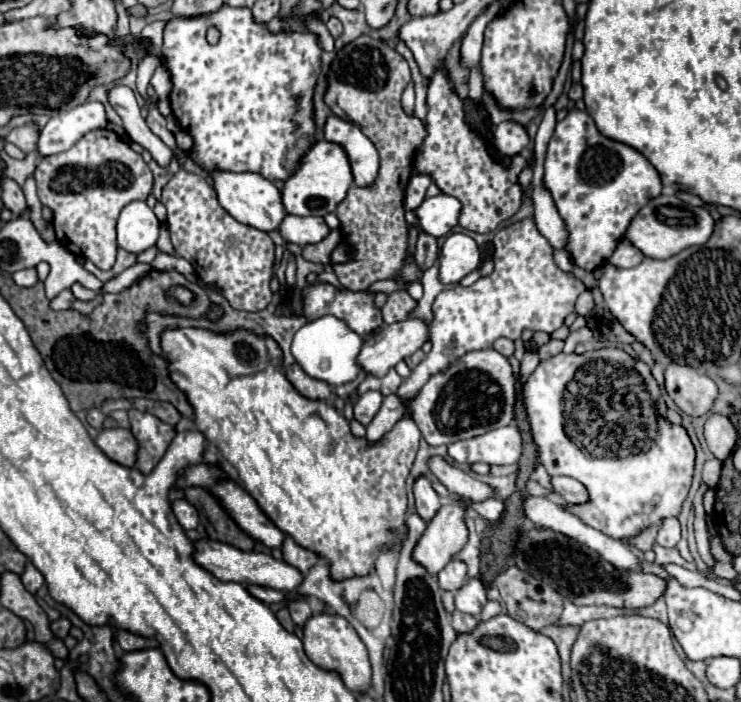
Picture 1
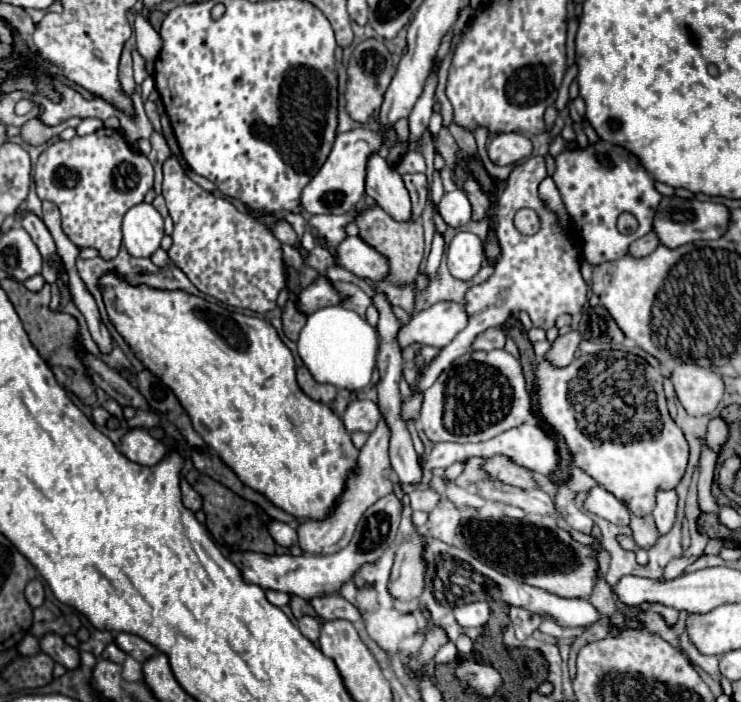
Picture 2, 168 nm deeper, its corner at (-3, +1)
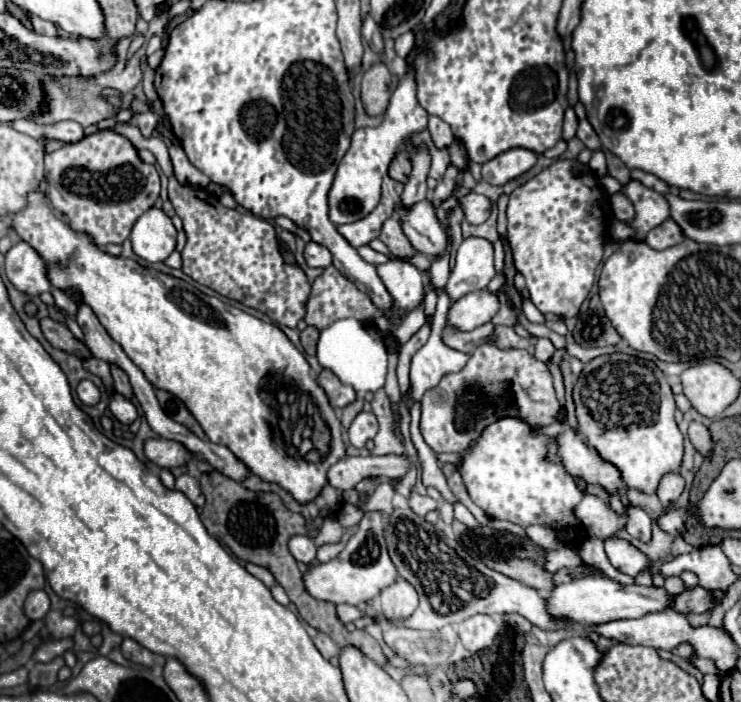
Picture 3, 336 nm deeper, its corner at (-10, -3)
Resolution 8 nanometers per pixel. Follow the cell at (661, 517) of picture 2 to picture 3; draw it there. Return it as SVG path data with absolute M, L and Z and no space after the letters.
M666 473L660 479L658 497L660 497L660 501L662 501L664 507L676 503L676 499L680 497L682 491L684 491L684 477L680 473Z

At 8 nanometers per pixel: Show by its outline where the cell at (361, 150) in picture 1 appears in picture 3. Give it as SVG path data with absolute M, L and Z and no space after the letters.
M400 203L396 205L396 211L400 215L400 223L402 223L402 231L408 237L410 245L426 255L426 257L434 257L440 259L446 251L448 245L448 237L446 231L440 227L438 219L436 219L436 209L434 203L416 203L412 207L412 211L404 209Z

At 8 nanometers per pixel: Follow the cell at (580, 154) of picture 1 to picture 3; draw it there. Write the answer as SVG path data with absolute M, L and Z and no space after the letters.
M630 181L622 191L626 193L626 197L632 201L636 209L636 219L630 221L630 225L636 227L638 231L636 239L644 239L652 227L660 225L670 217L668 201L660 193L644 187L642 183Z

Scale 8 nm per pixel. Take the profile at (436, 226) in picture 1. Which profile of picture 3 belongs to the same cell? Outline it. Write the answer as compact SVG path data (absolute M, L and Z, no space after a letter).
M470 193L466 197L460 197L460 203L464 207L464 217L478 225L478 223L484 223L488 217L490 217L490 211L492 211L492 201L486 197L486 195L478 195L478 193Z

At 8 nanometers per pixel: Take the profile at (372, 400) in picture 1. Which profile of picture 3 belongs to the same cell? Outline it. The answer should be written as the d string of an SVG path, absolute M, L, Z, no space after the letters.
M362 411L362 413L358 413L358 417L354 419L354 423L350 425L348 437L350 437L350 443L352 443L354 447L362 449L368 439L374 439L376 431L378 431L378 421L376 421L376 417L374 417L372 413Z

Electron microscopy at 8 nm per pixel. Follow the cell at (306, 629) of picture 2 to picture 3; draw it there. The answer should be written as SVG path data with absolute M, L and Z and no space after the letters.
M318 633L318 637L314 639L314 645L322 653L324 659L332 659L332 657L340 655L340 647L326 633Z

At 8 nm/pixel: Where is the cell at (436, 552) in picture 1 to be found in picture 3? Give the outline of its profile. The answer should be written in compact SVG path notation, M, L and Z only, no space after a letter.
M398 579L394 585L386 587L380 593L380 613L388 623L396 623L406 619L418 607L418 595L404 579Z

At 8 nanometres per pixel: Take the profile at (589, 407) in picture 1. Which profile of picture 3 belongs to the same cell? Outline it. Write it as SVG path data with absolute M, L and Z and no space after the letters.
M626 353L596 357L584 365L572 397L576 403L580 433L602 459L620 469L628 487L656 493L660 477L680 469L684 447L682 433L674 421L674 395L654 361Z

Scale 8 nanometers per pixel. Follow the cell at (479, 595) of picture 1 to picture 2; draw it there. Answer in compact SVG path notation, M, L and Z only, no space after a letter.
M473 601L469 605L459 605L455 609L455 619L461 627L483 627L489 619L487 601Z

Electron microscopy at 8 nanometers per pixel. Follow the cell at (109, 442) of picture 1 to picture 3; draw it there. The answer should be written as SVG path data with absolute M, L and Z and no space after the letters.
M148 439L144 445L146 457L156 463L162 469L174 469L174 467L184 467L190 463L194 457L182 443L170 441L170 439Z

